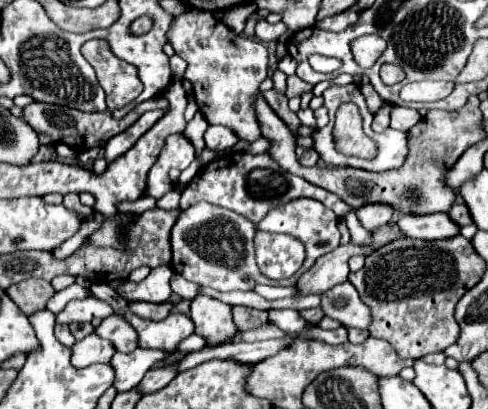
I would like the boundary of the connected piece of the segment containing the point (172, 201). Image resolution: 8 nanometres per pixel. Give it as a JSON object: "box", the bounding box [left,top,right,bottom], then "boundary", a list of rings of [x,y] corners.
{"box":[156,190,180,210],"boundary":[[[170,190],[162,198],[156,200],[156,206],[164,208],[164,210],[176,210],[178,208],[178,200],[180,200],[180,192],[178,190]]]}

